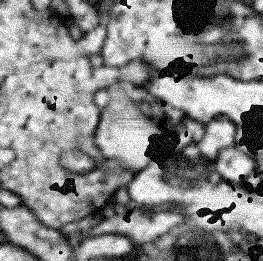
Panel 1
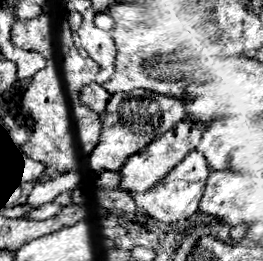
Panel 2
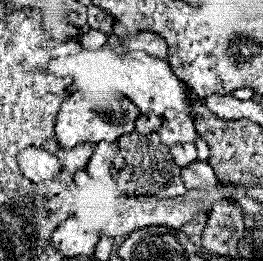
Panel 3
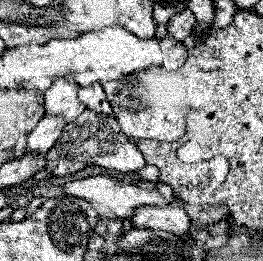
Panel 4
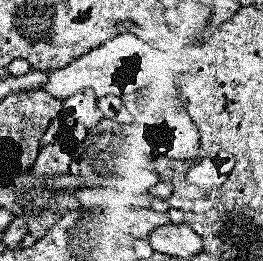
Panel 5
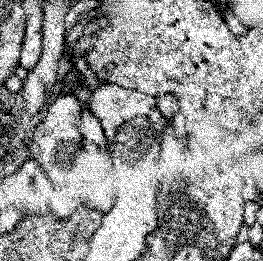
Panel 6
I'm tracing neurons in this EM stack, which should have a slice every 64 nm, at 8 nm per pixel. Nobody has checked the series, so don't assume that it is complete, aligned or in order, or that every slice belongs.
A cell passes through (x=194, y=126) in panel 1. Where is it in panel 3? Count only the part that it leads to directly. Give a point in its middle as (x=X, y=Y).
(x=148, y=124)

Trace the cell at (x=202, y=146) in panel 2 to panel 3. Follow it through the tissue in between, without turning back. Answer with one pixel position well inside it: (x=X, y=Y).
(x=176, y=129)

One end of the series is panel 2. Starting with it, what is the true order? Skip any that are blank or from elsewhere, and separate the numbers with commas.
2, 6, 1, 4, 5, 3

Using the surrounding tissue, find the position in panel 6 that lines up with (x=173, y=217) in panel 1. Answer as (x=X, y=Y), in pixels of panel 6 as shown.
(x=33, y=123)

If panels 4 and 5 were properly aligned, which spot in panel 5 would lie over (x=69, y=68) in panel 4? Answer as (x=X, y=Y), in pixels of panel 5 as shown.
(x=84, y=84)

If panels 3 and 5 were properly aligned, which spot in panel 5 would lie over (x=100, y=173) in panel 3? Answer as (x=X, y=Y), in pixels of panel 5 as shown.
(x=148, y=177)

